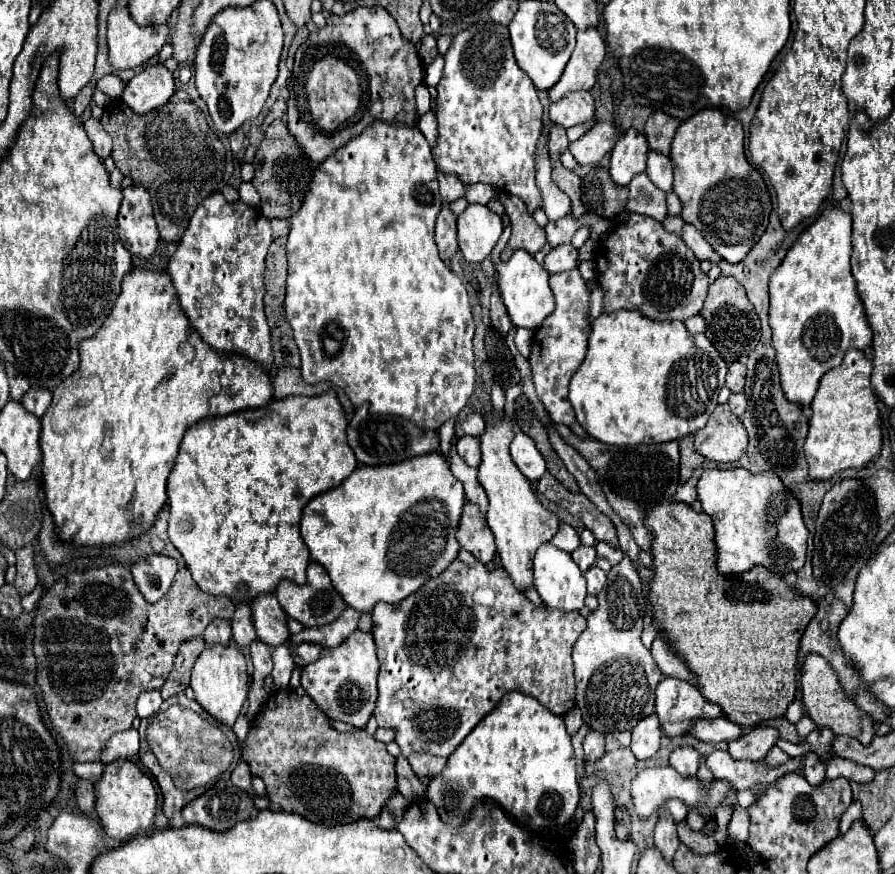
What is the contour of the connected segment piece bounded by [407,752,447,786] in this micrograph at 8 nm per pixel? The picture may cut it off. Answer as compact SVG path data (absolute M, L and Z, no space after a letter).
M413 752L409 758L409 764L411 764L411 770L415 772L415 776L427 786L431 776L435 772L441 772L443 766L445 766L445 758L439 758L439 756L429 756L429 754L417 754Z

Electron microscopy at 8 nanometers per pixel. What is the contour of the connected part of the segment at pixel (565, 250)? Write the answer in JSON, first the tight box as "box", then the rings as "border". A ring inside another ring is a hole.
{"box":[543,244,577,274],"border":[[[561,244],[557,248],[553,248],[543,262],[545,270],[549,274],[557,274],[557,272],[567,272],[573,270],[577,266],[577,248],[573,248],[571,244]]]}

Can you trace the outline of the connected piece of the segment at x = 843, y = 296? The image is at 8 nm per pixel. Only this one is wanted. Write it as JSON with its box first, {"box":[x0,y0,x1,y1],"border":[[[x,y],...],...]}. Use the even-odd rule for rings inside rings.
{"box":[769,208,871,404],"border":[[[825,208],[821,216],[791,244],[783,264],[771,274],[769,324],[773,330],[773,348],[781,372],[781,386],[791,402],[811,404],[817,384],[825,372],[837,368],[849,348],[865,350],[871,344],[871,328],[867,324],[863,302],[851,274],[851,214],[841,208]]]}

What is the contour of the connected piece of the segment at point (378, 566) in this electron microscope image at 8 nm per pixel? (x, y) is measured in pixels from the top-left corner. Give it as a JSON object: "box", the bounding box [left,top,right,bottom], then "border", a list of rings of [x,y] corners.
{"box":[301,452,463,612],"border":[[[439,452],[415,456],[389,466],[359,466],[343,484],[317,494],[305,504],[301,538],[305,540],[311,558],[327,570],[343,602],[357,612],[371,612],[377,602],[401,602],[425,580],[439,576],[457,558],[461,546],[455,532],[463,504],[463,484],[451,474],[447,460],[439,456]]]}

